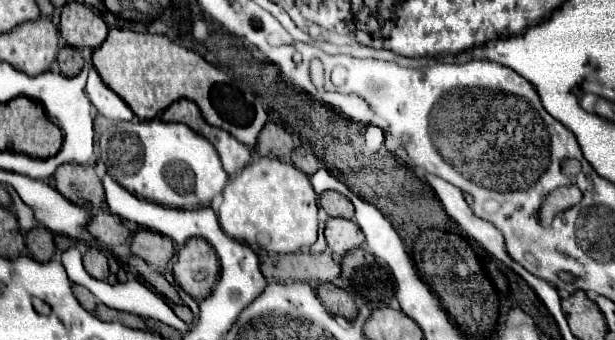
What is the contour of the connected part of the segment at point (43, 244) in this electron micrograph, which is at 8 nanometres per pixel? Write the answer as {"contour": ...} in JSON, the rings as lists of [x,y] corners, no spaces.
{"contour":[[[37,226],[31,232],[27,232],[25,242],[27,242],[27,250],[31,252],[31,258],[37,262],[49,262],[55,254],[53,234],[43,226]]]}

